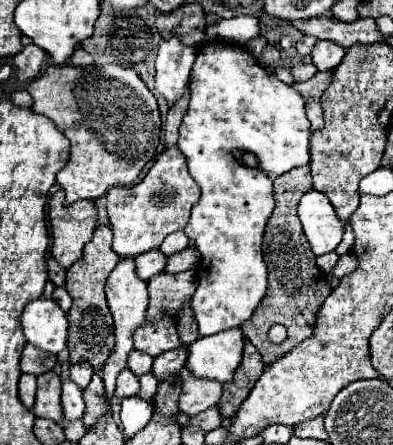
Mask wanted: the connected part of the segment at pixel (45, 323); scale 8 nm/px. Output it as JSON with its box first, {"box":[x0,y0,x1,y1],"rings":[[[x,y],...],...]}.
{"box":[23,296,67,354],"rings":[[[39,296],[23,310],[23,334],[29,344],[59,354],[67,346],[67,314],[51,298]]]}

